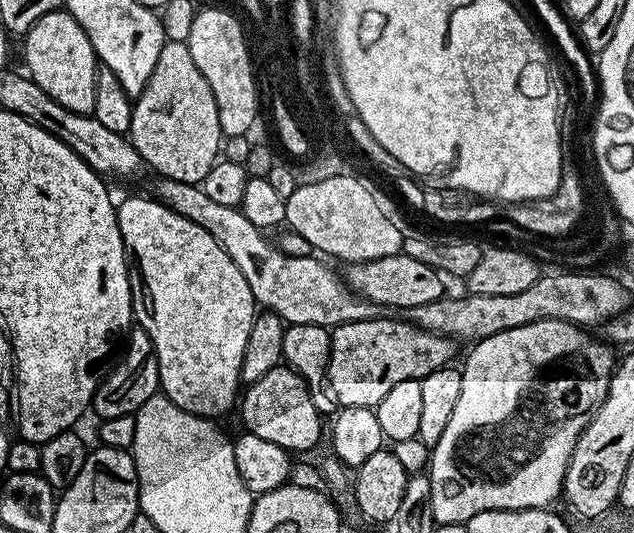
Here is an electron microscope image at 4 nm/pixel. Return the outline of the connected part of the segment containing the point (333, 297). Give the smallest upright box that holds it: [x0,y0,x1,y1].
[155,178,382,329]

